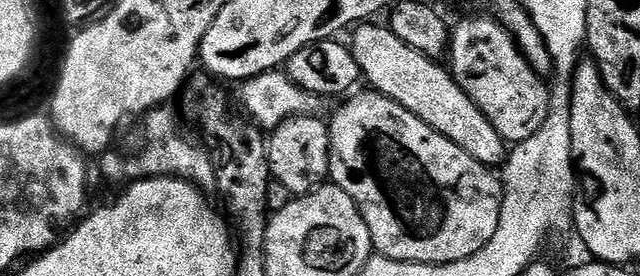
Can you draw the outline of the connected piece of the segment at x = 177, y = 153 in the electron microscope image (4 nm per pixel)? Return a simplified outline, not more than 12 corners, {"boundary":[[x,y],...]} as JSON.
{"boundary":[[174,111],[146,114],[147,146],[136,157],[108,151],[100,171],[119,186],[177,177],[214,190],[215,163],[183,137]]}

